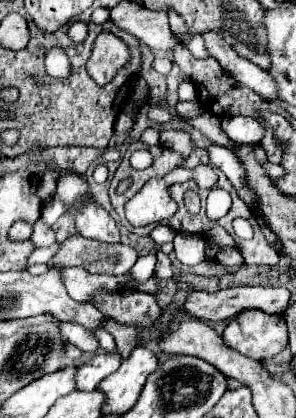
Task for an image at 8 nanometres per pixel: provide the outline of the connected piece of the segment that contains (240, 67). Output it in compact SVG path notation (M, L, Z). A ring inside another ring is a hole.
M206 33L204 35L206 41L206 49L208 53L218 59L218 63L222 65L224 71L228 71L228 75L232 75L240 85L250 87L252 91L256 91L260 97L270 97L276 99L276 85L274 79L260 67L256 67L254 63L242 59L228 43L224 43L220 39L218 33Z

